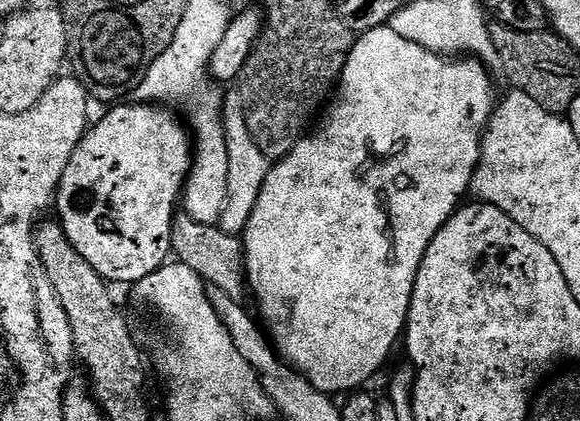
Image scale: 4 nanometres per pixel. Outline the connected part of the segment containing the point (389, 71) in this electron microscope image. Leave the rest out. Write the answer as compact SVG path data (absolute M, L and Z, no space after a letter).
M390 27L360 33L355 44L351 46L351 54L347 57L343 73L339 76L337 88L326 106L327 114L325 109L318 118L319 126L317 121L310 132L295 142L289 155L285 155L268 168L261 193L257 195L257 205L253 207L253 213L249 215L247 226L241 234L243 268L247 274L246 288L259 304L258 316L269 330L269 337L276 353L313 387L317 387L317 391L328 395L347 395L352 391L362 390L366 386L363 384L386 363L395 340L398 337L400 340L404 336L407 312L411 306L411 296L417 271L421 267L421 259L437 231L441 231L444 223L460 208L464 200L462 197L468 196L471 179L479 162L483 130L487 128L487 121L497 104L495 85L487 73L490 73L488 66L470 55L448 59L444 54L429 51L409 39L401 39L401 35L397 35L397 31Z

